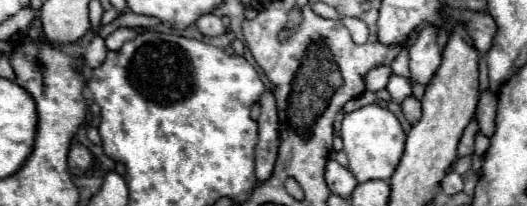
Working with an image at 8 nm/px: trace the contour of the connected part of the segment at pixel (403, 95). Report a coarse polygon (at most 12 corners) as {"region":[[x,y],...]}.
{"region":[[390,76],[386,90],[392,102],[412,96],[412,86],[402,76]]}

